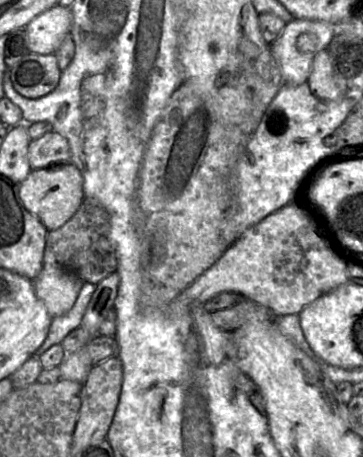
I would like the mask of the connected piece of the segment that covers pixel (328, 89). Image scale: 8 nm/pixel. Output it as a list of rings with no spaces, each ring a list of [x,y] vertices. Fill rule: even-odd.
[[[327,49],[315,55],[307,83],[311,92],[323,100],[338,100],[347,96],[344,83],[334,76],[331,56]]]

